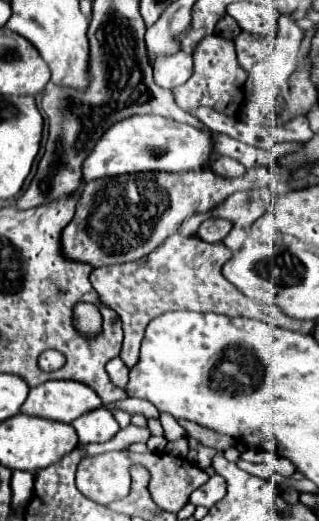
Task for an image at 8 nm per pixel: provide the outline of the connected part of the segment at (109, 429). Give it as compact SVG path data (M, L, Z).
M103 407L81 415L71 425L75 427L81 443L105 443L105 441L113 439L115 433L119 431L119 423Z

